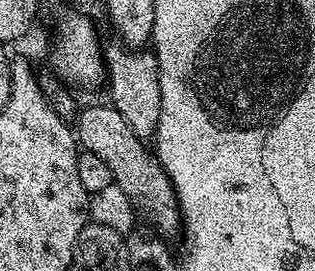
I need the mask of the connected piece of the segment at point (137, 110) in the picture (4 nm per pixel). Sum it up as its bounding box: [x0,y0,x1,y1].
[103,43,162,139]

